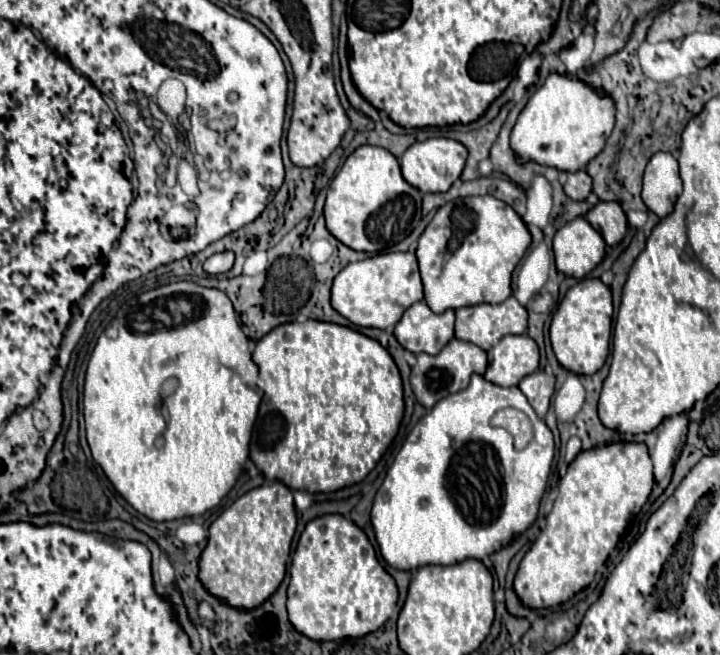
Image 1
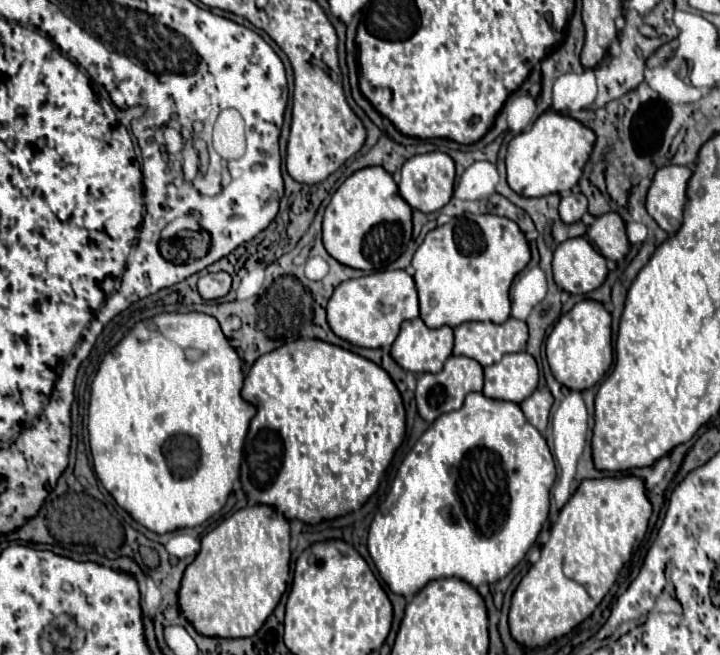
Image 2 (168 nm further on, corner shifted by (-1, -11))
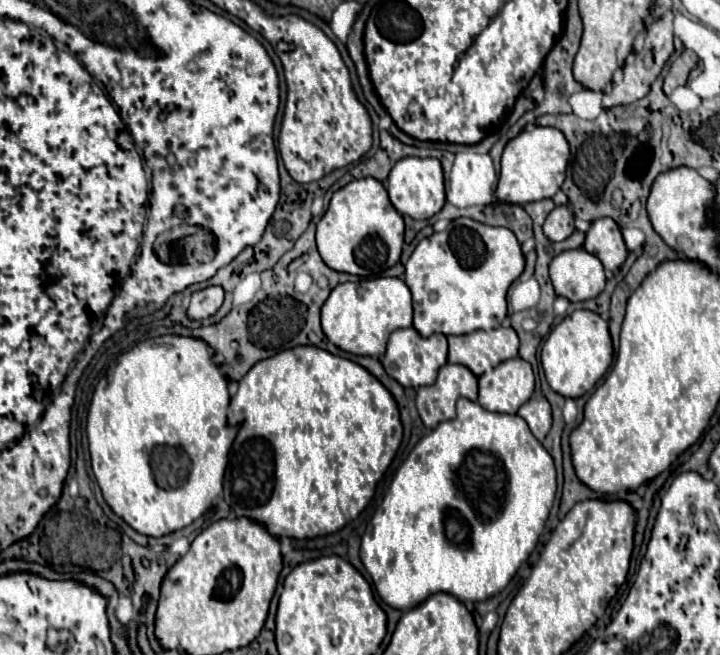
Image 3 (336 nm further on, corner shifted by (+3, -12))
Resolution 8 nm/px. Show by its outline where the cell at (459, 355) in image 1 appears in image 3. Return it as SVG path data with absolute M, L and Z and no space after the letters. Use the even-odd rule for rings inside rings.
M445 364L439 368L437 380L431 386L421 386L417 390L417 410L423 424L431 430L437 428L443 420L455 418L457 398L477 400L477 378L473 372L459 364Z

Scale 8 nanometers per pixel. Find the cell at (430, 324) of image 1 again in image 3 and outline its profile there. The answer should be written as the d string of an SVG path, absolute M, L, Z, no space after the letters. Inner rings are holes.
M415 328L395 330L387 342L387 352L381 358L385 372L405 388L419 388L419 386L433 384L437 370L445 362L447 362L447 338L443 334L433 334L429 338L421 338Z

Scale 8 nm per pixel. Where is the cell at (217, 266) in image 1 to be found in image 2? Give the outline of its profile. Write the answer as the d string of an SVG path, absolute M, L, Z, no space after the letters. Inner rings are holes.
M225 271L207 273L199 279L199 293L203 299L219 299L231 289L231 275Z

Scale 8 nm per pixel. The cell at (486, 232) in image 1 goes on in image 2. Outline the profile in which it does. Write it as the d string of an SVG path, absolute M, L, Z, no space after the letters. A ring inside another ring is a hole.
M463 213L453 217L449 223L435 227L427 233L425 241L413 255L415 285L419 291L421 319L427 327L437 329L441 325L457 327L465 321L493 321L503 323L509 317L509 287L513 277L529 263L531 251L523 231L515 221L499 215L473 215Z

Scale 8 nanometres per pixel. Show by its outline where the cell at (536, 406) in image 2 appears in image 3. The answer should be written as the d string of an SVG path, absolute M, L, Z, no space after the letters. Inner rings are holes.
M543 398L543 400L529 400L525 402L519 412L517 412L529 426L529 430L533 432L533 436L543 442L543 438L547 436L547 432L551 430L551 406L549 402Z

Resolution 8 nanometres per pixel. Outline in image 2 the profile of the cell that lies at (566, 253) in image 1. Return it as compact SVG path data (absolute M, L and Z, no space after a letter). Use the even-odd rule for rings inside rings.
M585 237L567 239L555 249L553 277L559 289L583 295L605 281L607 261Z

